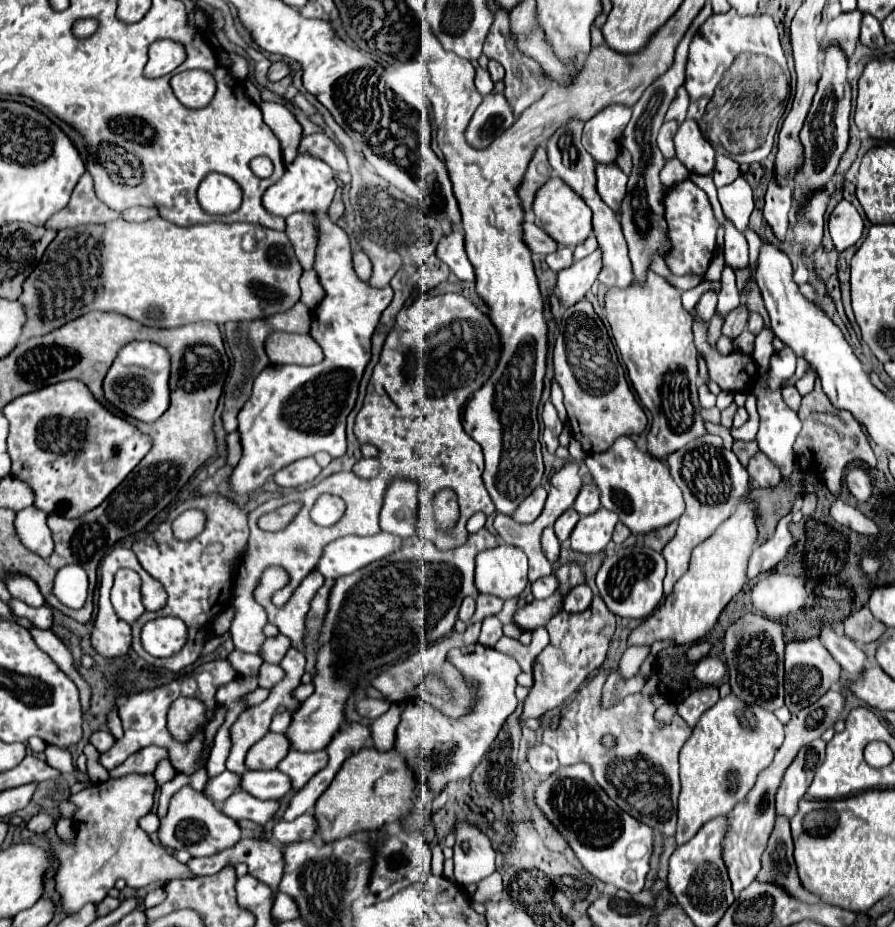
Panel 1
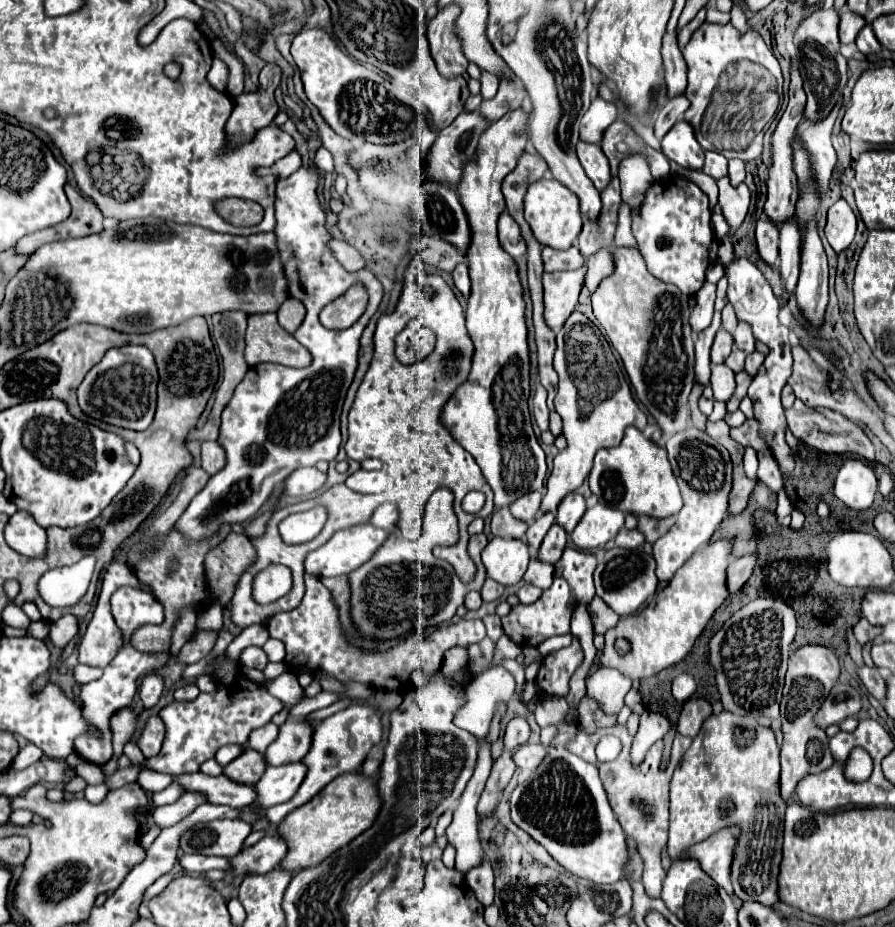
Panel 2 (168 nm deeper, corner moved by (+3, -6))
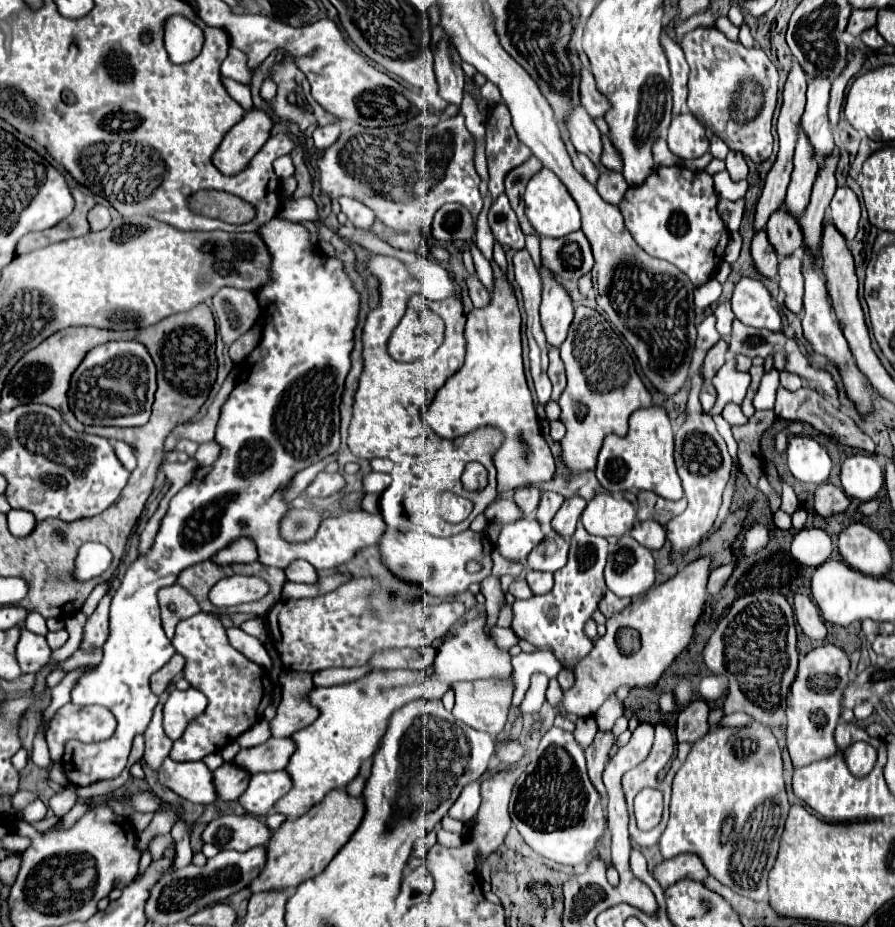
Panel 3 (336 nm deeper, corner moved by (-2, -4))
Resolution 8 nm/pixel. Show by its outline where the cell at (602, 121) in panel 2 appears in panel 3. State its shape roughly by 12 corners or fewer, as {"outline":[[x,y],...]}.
{"outline":[[582,69],[582,105],[590,119],[604,117],[608,99],[596,79]]}

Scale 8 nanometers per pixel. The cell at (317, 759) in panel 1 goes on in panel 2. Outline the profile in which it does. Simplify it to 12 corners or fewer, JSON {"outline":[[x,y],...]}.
{"outline":[[303,763],[267,767],[255,783],[255,805],[289,801],[299,789]]}

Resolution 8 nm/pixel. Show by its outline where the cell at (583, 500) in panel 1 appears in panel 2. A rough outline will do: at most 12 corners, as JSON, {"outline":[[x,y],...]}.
{"outline":[[569,493],[557,509],[557,525],[567,533],[587,511],[579,493]]}

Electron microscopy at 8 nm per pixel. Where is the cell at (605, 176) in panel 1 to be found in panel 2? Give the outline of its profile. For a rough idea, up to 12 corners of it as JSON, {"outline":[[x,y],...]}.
{"outline":[[579,141],[577,157],[599,191],[611,181],[599,145]]}

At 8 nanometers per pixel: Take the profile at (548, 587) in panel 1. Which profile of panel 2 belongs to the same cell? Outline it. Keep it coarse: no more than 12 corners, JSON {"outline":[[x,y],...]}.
{"outline":[[521,585],[517,599],[521,603],[537,601],[541,589]]}

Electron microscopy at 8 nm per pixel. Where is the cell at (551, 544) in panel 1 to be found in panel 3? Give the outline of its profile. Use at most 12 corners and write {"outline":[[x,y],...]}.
{"outline":[[544,491],[536,521],[548,531],[564,497]]}

